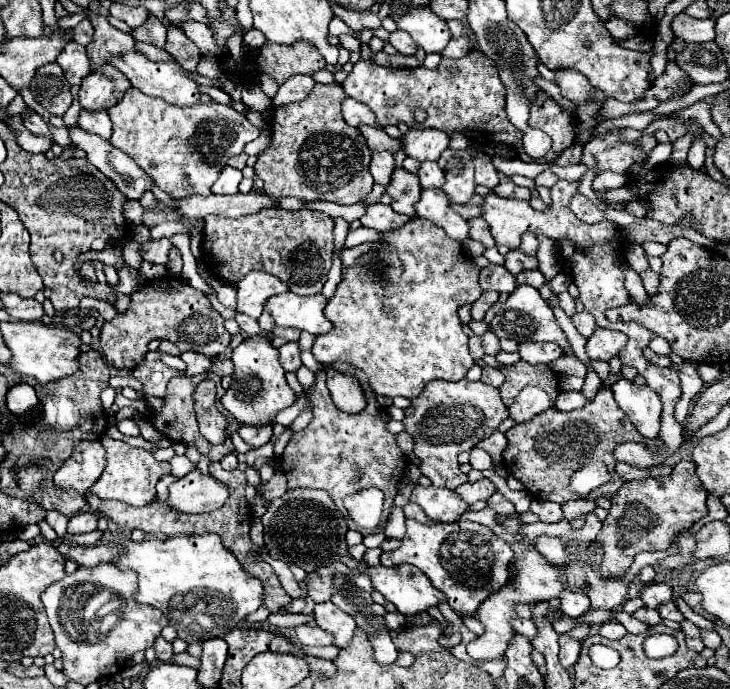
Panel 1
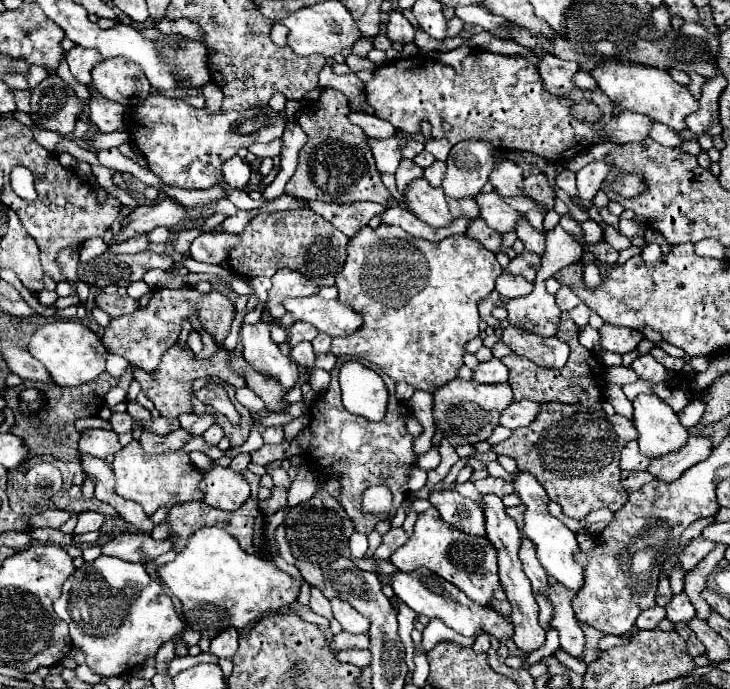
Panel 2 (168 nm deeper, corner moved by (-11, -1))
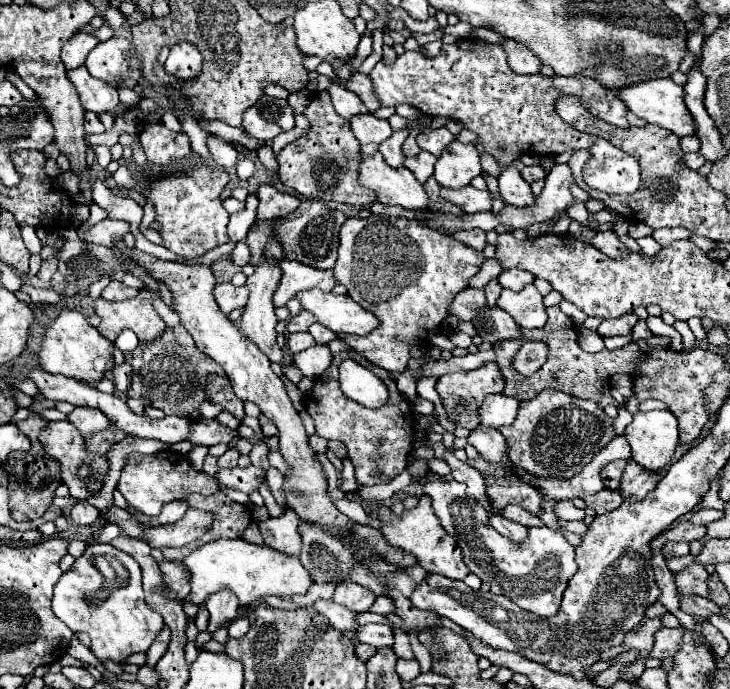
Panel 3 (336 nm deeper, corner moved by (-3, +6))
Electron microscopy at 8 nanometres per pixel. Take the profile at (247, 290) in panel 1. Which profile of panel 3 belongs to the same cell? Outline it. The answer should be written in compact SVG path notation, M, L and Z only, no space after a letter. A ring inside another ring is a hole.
M282 261L282 279L274 293L274 307L284 307L292 297L296 297L302 291L308 289L322 289L332 291L336 285L336 277L332 269L312 269L308 265L302 265L298 261Z

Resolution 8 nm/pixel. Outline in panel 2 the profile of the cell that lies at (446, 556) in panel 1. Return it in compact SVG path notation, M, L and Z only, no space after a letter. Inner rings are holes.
M428 508L426 512L418 514L418 520L414 524L414 534L404 546L400 546L390 556L390 562L402 572L410 572L426 566L434 574L452 582L456 588L460 588L470 600L474 600L480 606L492 604L494 588L500 584L498 556L496 556L496 548L492 548L492 542L486 536L472 536L460 532L458 528L452 528L450 524L444 524L436 508Z

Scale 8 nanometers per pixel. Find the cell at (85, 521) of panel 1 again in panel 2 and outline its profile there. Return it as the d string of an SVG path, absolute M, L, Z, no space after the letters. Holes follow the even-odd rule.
M82 512L78 514L78 524L74 528L74 534L86 534L86 532L94 532L100 530L104 522L104 516L98 512Z

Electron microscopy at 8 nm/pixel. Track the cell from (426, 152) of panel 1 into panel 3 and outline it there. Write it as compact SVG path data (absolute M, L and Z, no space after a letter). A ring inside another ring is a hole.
M442 127L442 129L432 129L432 131L428 131L428 133L420 133L418 135L418 145L420 145L420 149L424 149L424 151L430 151L432 155L440 155L442 153L442 149L450 143L454 139L454 135L446 129L446 127Z

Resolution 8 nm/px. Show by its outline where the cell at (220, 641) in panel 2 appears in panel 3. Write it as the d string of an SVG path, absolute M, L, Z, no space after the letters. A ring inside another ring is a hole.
M220 589L218 593L212 593L212 597L208 597L204 605L210 611L210 633L214 633L222 625L228 625L232 619L238 619L238 601L230 589Z

